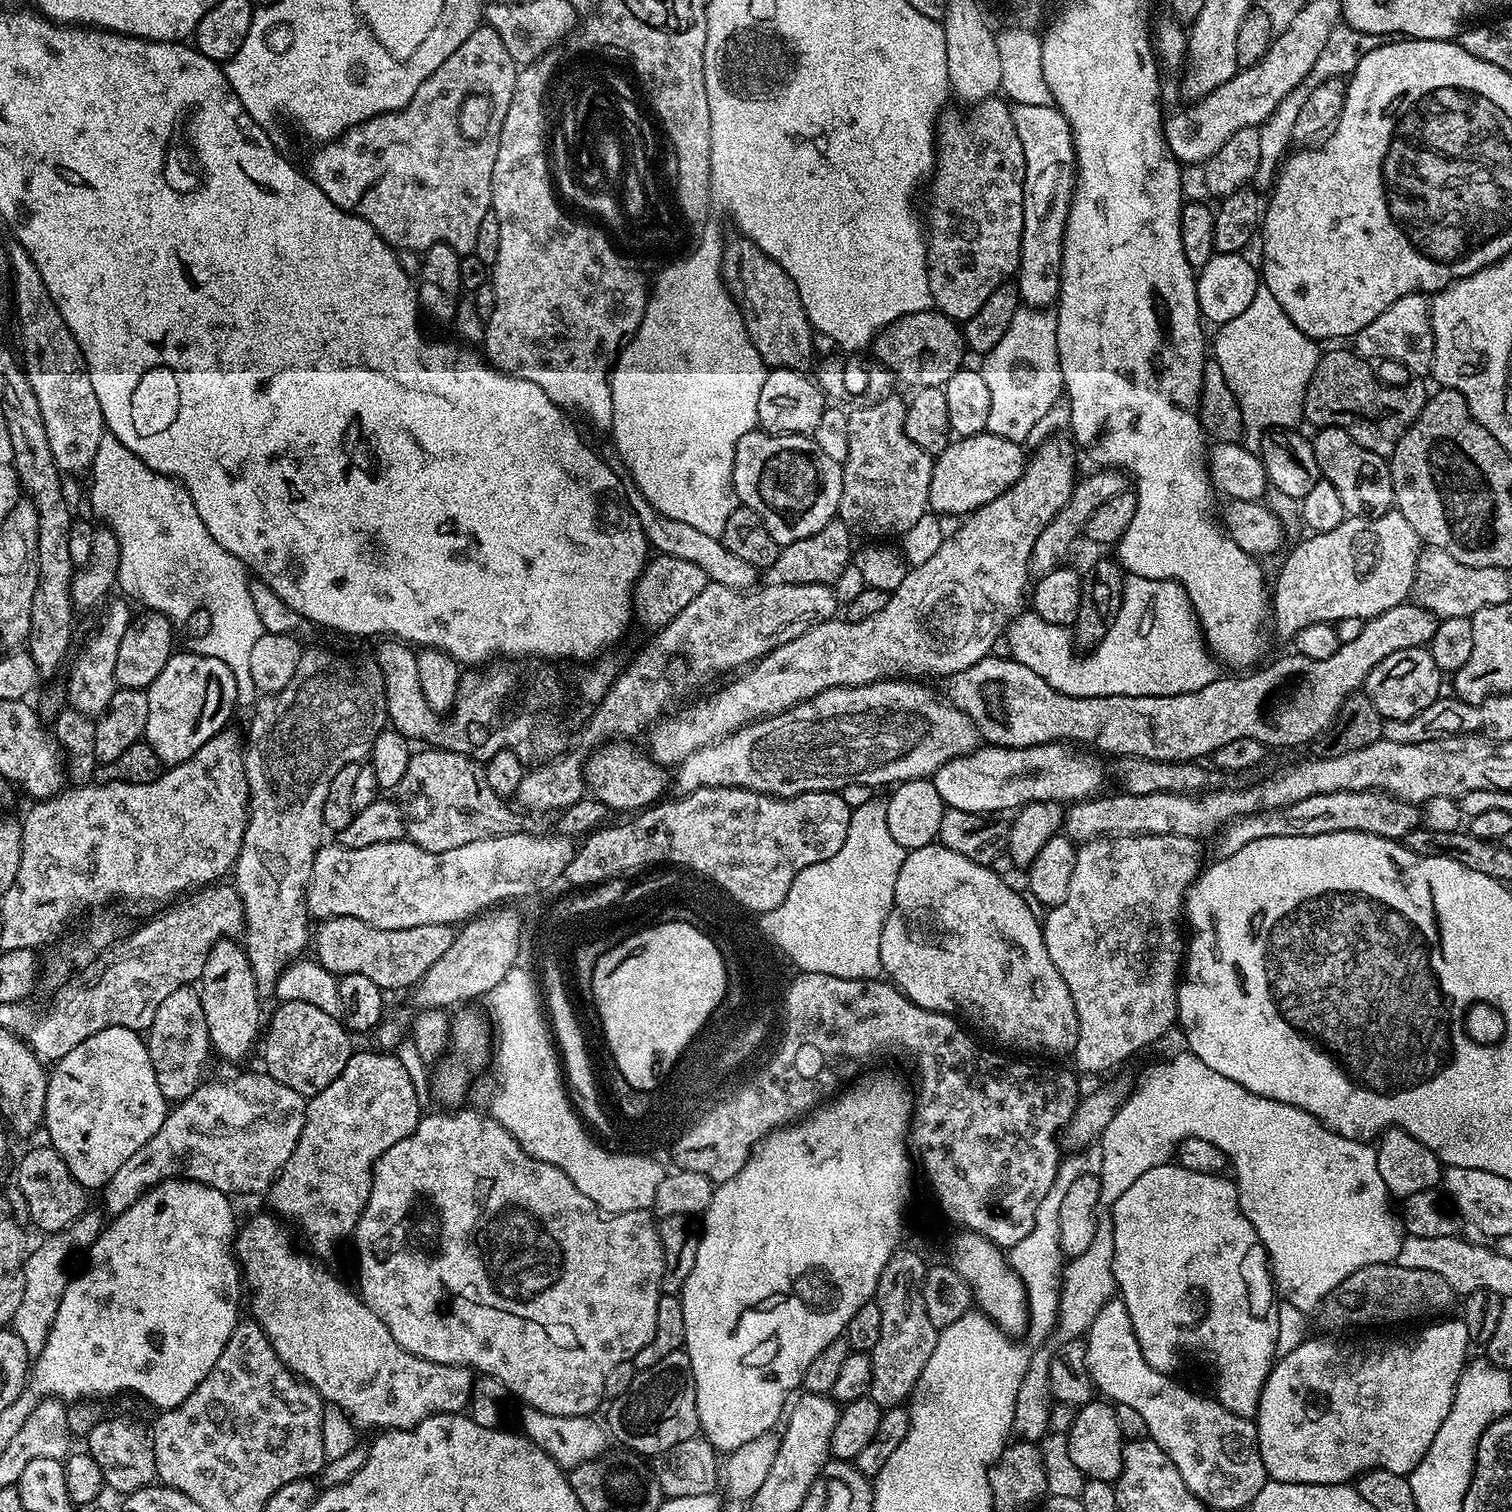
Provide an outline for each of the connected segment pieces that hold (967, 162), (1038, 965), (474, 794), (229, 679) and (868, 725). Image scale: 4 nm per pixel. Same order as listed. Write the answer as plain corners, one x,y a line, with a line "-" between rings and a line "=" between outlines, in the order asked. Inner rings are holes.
993,98
977,107
976,112
967,120
960,112
943,113
938,124
938,171
931,181
932,193
928,196
928,220
926,216
926,239
928,241
928,277
932,299
938,305
943,315
957,321
967,321
969,316
978,314
978,310
985,304
992,294
1017,275
1020,266
1020,247
1024,234
1024,175
1026,174
1026,154
1022,154
1022,138
1018,138
1018,130
1014,128
1014,118
1011,107
1003,99
=
933,842
921,848
911,849
904,857
902,870
898,870
898,882
894,886
894,902
882,930
880,967
883,975
895,984
909,1000
922,1006
927,1012
952,1014
957,1008
982,1035
989,1036
990,1039
997,1040
1002,1047
1016,1052
1012,1054
1037,1052
1036,1056
1040,1058
1060,1058
1056,1056
1066,1054
1068,1056
1074,1052
1079,1034
1078,1014
1075,1013
1074,998
1071,997
1062,974
1058,974
1058,966
1054,966
1054,961
1050,959
1050,953
1046,951
1044,929
1038,916
1036,920
1035,914
1032,913
1033,905
1027,899
1024,901
994,869
995,867
979,864
966,858
961,852
950,850
948,845
943,842
=
441,749
434,754
415,753
403,775
398,789
402,817
407,839
432,853
452,852
468,842
481,841
482,838
505,836
506,834
535,833
539,817
530,812
514,812
504,806
505,801
489,784
487,771
473,757
464,753
=
184,652
173,654
168,664
161,673
147,685
148,705
150,714
146,718
146,730
144,740
158,754
161,765
175,766
184,764
197,752
210,738
214,738
220,732
229,727
228,719
232,716
232,708
236,703
236,675
226,662
222,662
219,655
199,656
196,652
=
889,678
883,682
875,684
863,684
860,688
831,688
825,692
820,692
812,700
805,704
800,704
797,708
789,708
782,718
769,718
763,722
749,724
746,728
714,744
710,748
703,748
690,758
686,758
675,769
676,784
681,789
681,793
687,794
696,792
700,788
746,788
750,791
764,793
767,796
787,798
804,795
807,792
836,792
841,786
863,785
875,786
884,775
893,776
893,781
922,780
935,776
936,772
945,764
959,756
968,756
976,751
981,743
980,731
972,724
971,718
962,710
958,710
947,699
935,696
928,688
923,688
920,684
895,684
895,679

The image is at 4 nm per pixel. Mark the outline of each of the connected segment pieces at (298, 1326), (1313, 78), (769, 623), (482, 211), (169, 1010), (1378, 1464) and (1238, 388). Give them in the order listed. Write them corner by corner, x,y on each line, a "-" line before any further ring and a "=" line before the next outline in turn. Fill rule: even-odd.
267,1215
252,1216
239,1225
234,1237
234,1255
242,1269
243,1283
247,1291
248,1288
252,1291
251,1319
266,1334
281,1364
293,1376
310,1385
321,1401
333,1408
341,1408
360,1430
416,1428
426,1418
457,1411
456,1399
460,1392
456,1383
460,1380
461,1369
454,1364
423,1360
398,1346
382,1318
367,1308
359,1295
353,1289
351,1292
330,1269
315,1264
320,1262
307,1251
292,1248
289,1225
275,1215
=
1339,22
1330,32
1330,38
1322,50
1322,54
1318,56
1318,60
1314,63
1303,83
1299,85
1295,91
1292,91
1277,106
1275,112
1260,126
1258,133
1260,136
1260,170
1258,173
1258,190
1261,195
1271,195
1276,188
1276,174
1280,172
1283,160
1289,151
1288,146
1292,144
1292,134
1294,124
1297,120
1299,110
1303,102
1310,95
1311,90
1318,85
1335,78
1351,75
1357,71
1357,68
1364,55
1372,50
1379,48
1383,44
1383,37
1376,35
1366,35
1364,32
1355,31
1348,24
-
1260,184
1260,185
1259,185
=
771,583
765,588
760,586
747,592
732,592
721,584
712,584
682,609
675,619
659,629
660,637
651,641
656,647
654,660
658,660
658,652
664,652
660,658
672,654
674,650
700,652
710,658
708,666
714,668
713,674
710,674
712,682
723,677
725,672
735,673
755,664
778,646
837,615
836,596
829,585
=
475,28
444,65
418,86
407,108
375,116
363,126
349,128
340,139
320,146
325,148
312,156
312,181
334,206
361,216
393,249
413,248
420,254
435,244
448,244
457,254
475,253
478,226
492,207
494,158
502,122
506,122
506,110
514,98
517,71
514,58
493,28
=
195,987
174,990
158,1006
158,1014
146,1030
146,1043
154,1078
158,1078
158,1090
162,1090
165,1100
179,1102
192,1096
205,1079
204,1063
210,1057
206,1014
202,1014
200,993
=
1463,1319
1444,1320
1441,1324
1432,1324
1421,1330
1417,1336
1409,1340
1384,1340
1381,1344
1372,1344
1361,1354
1356,1348
1344,1348
1340,1352
1340,1344
1336,1340
1313,1340
1307,1338
1296,1350
1286,1354
1273,1363
1268,1371
1264,1389
1260,1395
1260,1405
1255,1414
1256,1429
1258,1430
1258,1446
1262,1454
1262,1462
1266,1466
1269,1477
1278,1482
1294,1482
1295,1484
1347,1484
1355,1481
1361,1472
1368,1472
1371,1468
1390,1470
1394,1474
1407,1477
1415,1473
1416,1467
1424,1461
1424,1455
1430,1450
1434,1436
1438,1433
1438,1426
1450,1414
1452,1399
1456,1393
1456,1383
1460,1372
1464,1369
1470,1341
=
1260,286
1252,304
1238,318
1219,325
1216,336
1216,352
1214,359
1218,366
1222,366
1222,374
1226,374
1226,382
1234,394
1234,398
1246,398
1252,394
1256,398
1256,386
1264,384
1264,390
1268,386
1278,386
1284,380
1296,378
1300,372
1300,366
1316,366
1318,359
1317,341
1311,340
1278,306
1278,298
1270,294
1270,290

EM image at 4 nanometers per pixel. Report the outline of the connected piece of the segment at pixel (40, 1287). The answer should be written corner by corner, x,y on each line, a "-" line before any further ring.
44,1238
40,1245
37,1243
31,1249
28,1261
24,1264
24,1293
10,1328
18,1334
18,1338
22,1338
22,1344
32,1358
40,1356
46,1346
48,1332
52,1328
60,1299
70,1279
64,1263
72,1252
72,1244
68,1240
60,1239
64,1238

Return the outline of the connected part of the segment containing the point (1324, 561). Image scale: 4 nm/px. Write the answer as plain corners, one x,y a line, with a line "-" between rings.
1400,511
1373,520
1346,518
1334,530
1309,537
1285,558
1274,584
1270,608
1282,639
1291,641
1311,624
1372,620
1412,596
1422,541

